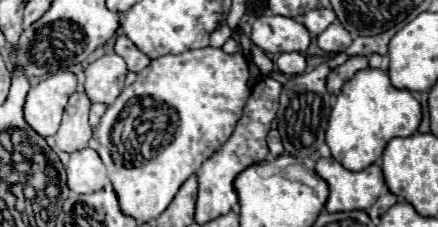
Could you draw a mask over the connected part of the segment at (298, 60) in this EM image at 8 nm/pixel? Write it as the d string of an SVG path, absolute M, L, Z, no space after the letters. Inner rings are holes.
M282 53L276 61L276 67L284 73L284 75L298 75L306 69L306 59L302 53Z

